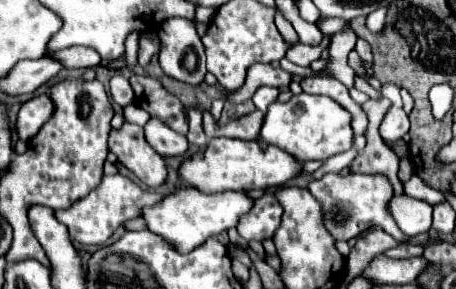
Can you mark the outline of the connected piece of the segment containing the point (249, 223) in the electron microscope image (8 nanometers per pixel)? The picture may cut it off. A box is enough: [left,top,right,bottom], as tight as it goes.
[236,191,282,241]

